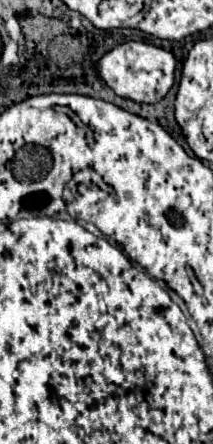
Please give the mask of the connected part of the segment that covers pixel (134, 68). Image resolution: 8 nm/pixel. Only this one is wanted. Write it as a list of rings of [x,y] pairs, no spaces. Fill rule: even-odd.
[[[128,41],[116,45],[108,53],[104,53],[96,63],[98,77],[116,95],[138,103],[158,103],[160,99],[164,99],[168,89],[174,85],[174,69],[176,69],[176,59],[172,53],[144,41]]]

